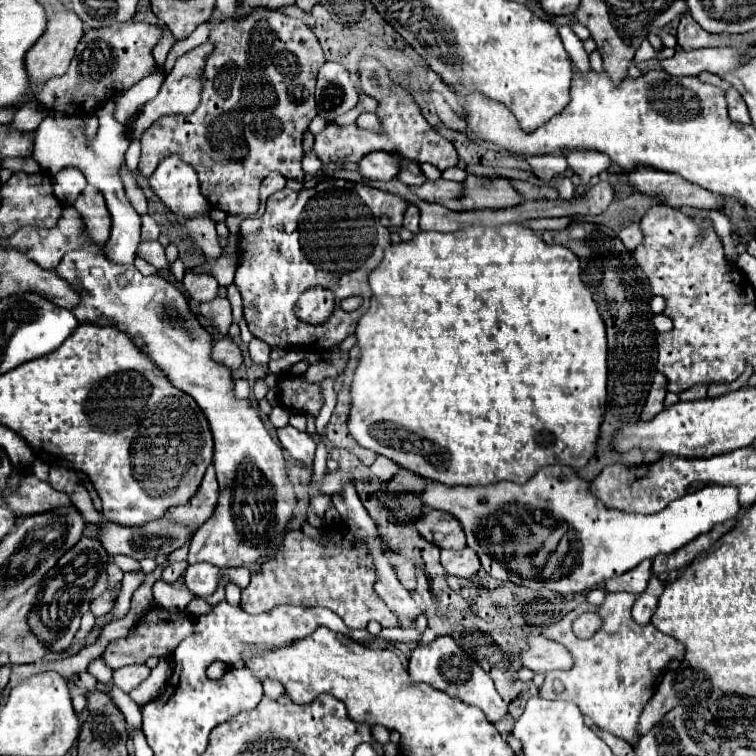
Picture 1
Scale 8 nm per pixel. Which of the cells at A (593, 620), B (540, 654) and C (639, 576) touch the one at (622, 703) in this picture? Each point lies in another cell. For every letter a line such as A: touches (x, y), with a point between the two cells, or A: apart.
A: touches (579, 616)
B: touches (565, 647)
C: touches (622, 591)

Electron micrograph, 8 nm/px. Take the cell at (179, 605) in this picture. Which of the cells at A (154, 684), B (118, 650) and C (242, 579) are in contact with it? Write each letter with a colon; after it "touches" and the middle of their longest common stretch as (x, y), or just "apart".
A: apart
B: touches (169, 610)
C: apart

